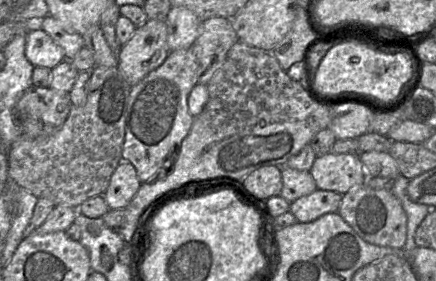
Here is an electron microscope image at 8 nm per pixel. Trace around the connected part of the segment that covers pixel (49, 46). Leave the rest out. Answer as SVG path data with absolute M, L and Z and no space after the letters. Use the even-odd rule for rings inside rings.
M30 30L26 35L25 55L36 66L53 69L65 60L64 50L44 30Z

